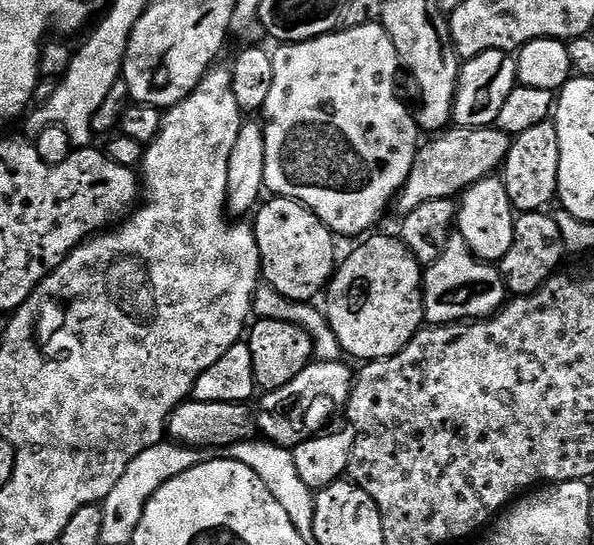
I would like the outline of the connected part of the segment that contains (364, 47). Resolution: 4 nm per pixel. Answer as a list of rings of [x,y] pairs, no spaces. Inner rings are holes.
[[[364,25],[354,29],[338,28],[332,33],[316,37],[310,41],[300,41],[294,45],[284,43],[276,46],[271,56],[274,65],[274,78],[271,80],[270,94],[267,95],[263,108],[263,124],[265,126],[265,142],[267,143],[267,167],[265,168],[265,188],[270,194],[278,197],[286,197],[292,201],[298,201],[300,205],[313,212],[316,217],[334,234],[345,237],[357,237],[368,234],[369,229],[385,213],[385,208],[394,204],[395,198],[401,192],[401,188],[407,183],[411,175],[411,167],[415,163],[415,155],[419,148],[419,130],[416,116],[397,99],[395,83],[397,81],[397,69],[399,62],[395,43],[391,43],[391,35],[387,35],[384,25]]]

